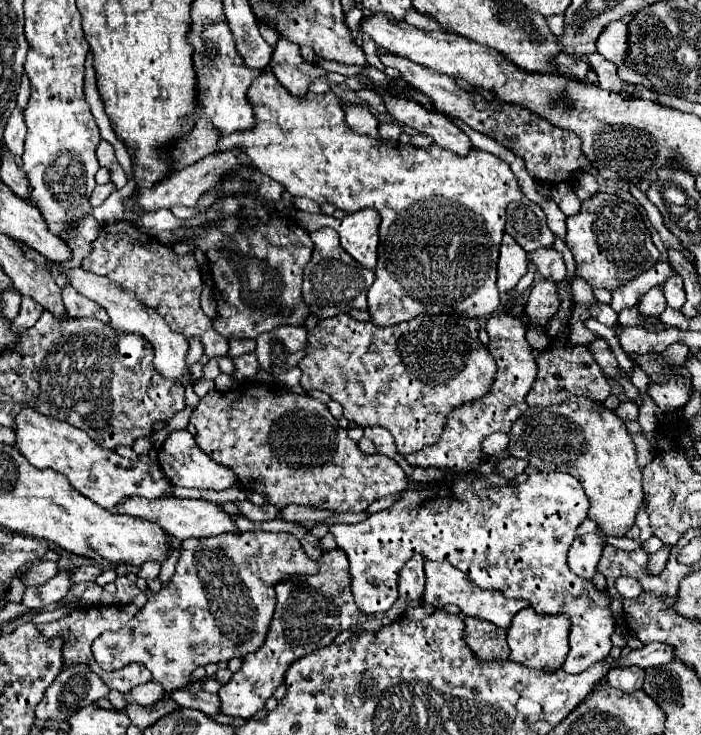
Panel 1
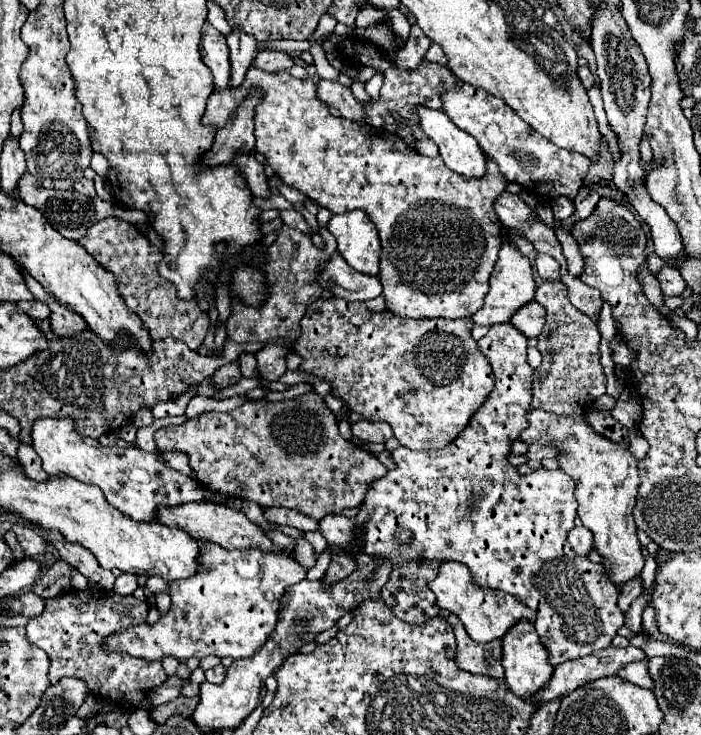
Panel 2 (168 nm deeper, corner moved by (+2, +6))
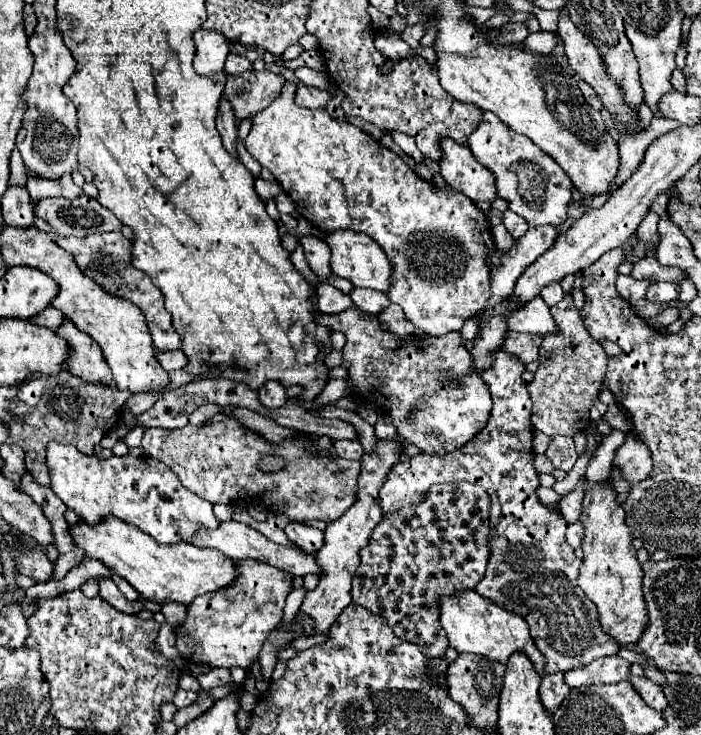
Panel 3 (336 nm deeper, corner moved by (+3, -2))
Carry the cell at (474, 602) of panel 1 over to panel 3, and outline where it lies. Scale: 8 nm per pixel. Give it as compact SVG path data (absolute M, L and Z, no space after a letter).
M460 591L456 597L440 599L440 623L448 633L450 647L458 653L474 653L486 659L498 661L502 665L508 663L508 657L514 653L524 653L538 675L544 673L544 657L536 649L526 621L516 613L506 613L502 607L494 605L490 599L480 597L476 591Z

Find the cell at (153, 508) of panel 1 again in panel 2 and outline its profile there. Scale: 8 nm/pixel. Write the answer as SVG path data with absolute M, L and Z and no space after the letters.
M193 501L187 505L177 505L177 507L169 507L169 505L159 505L159 509L155 511L155 519L169 525L169 527L177 527L187 531L191 537L199 539L199 541L213 541L223 545L225 549L249 549L249 547L259 547L261 551L277 551L277 547L267 539L265 531L255 525L251 519L245 517L245 513L229 509L227 505L221 503L211 503L211 501Z

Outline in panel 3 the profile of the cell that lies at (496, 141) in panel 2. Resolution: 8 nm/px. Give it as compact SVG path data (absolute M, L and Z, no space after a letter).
M486 111L482 117L482 125L470 135L468 143L474 157L496 175L498 197L508 201L508 209L520 215L530 227L560 227L566 221L566 211L572 195L572 181L568 181L568 175L562 171L562 167L556 165L552 157L546 155L528 137L506 129L506 125L494 113Z

